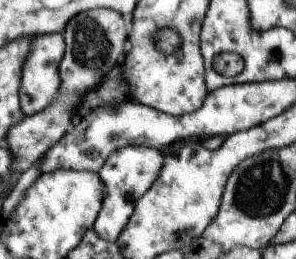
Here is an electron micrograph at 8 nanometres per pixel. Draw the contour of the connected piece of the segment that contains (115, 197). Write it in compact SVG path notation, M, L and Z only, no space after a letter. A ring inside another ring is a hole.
M126 145L109 153L97 175L103 183L104 194L92 230L105 241L116 242L119 233L133 213L135 201L154 184L163 165L163 152L144 145Z

